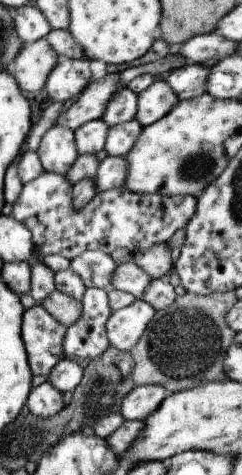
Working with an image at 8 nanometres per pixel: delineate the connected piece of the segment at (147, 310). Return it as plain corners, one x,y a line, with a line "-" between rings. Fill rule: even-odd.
141,298
112,312
104,327
110,345
121,351
129,351
141,337
154,313
154,307

